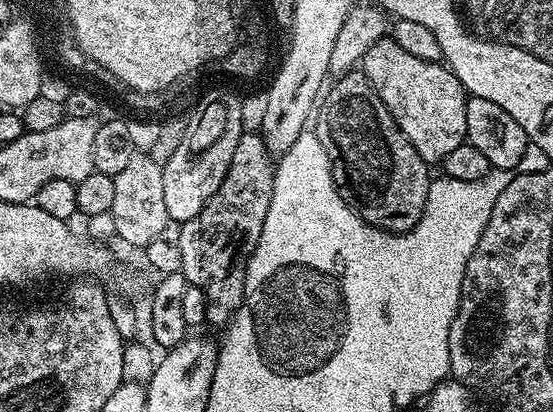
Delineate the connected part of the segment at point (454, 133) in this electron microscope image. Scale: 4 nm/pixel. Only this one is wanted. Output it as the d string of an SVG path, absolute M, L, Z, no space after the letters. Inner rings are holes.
M384 36L365 52L361 69L371 81L371 86L381 96L385 108L393 116L401 132L417 148L417 156L428 164L442 163L453 148L457 148L467 137L465 108L469 97L461 80L443 62L420 60L405 52L395 39Z

